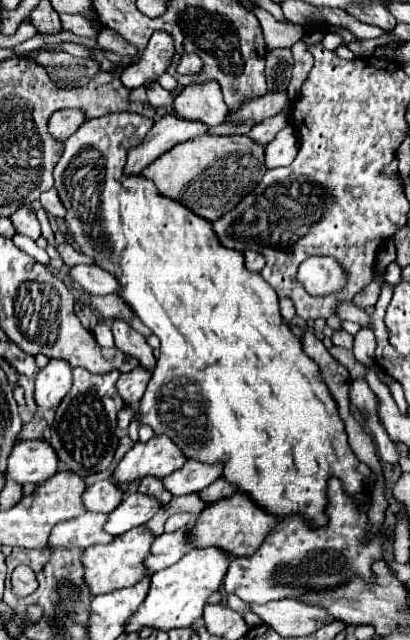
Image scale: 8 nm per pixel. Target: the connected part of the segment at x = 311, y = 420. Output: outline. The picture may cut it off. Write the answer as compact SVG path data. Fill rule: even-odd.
M113 112L113 114L105 114L101 118L87 118L79 126L79 130L65 140L65 152L53 170L55 190L59 192L59 198L67 210L65 224L73 234L73 242L79 244L79 250L85 256L93 258L95 266L103 268L105 272L111 272L117 278L117 282L119 282L117 294L129 304L129 308L135 312L135 316L161 340L161 354L157 358L157 366L153 370L151 382L143 394L141 406L137 410L137 418L141 424L153 426L155 434L167 434L171 440L177 440L177 444L181 446L181 450L185 452L187 458L201 460L201 462L219 462L221 460L225 464L223 478L237 484L239 490L245 490L257 504L261 504L271 514L289 516L289 514L299 512L305 518L311 518L313 526L321 526L321 524L325 524L323 510L327 504L327 494L325 494L327 478L331 478L331 476L341 478L343 488L349 494L353 494L357 500L361 500L365 486L369 482L369 476L371 476L371 468L367 464L363 464L361 460L357 460L357 456L351 452L351 448L347 444L347 432L343 428L343 420L339 418L337 404L335 404L333 396L329 394L327 384L319 376L319 366L307 354L303 354L299 338L281 320L277 292L273 288L269 288L269 284L261 278L261 274L245 268L245 258L241 252L227 248L219 242L217 234L213 232L213 224L209 220L197 216L183 204L159 194L155 184L149 178L145 178L141 174L131 174L131 176L125 174L125 162L127 162L129 148L133 148L133 144L139 144L139 140L149 132L151 126L153 126L153 120L149 120L141 114L135 114L135 112ZM127 124L135 126L133 140L129 140L125 136Z

